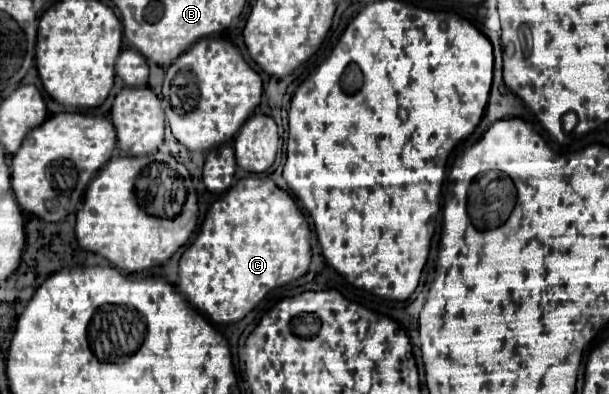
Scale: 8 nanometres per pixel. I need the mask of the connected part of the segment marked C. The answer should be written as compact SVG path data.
M242 178L208 210L196 240L180 258L180 290L212 322L238 322L276 286L298 280L310 266L310 226L294 198L270 178Z

